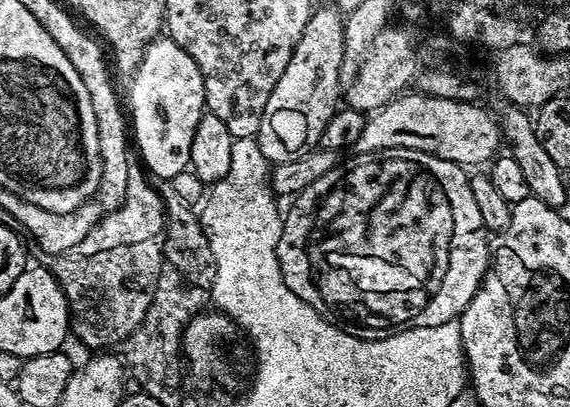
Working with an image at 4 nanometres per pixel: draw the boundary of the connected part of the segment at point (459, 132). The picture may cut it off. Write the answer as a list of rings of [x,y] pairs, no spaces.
[[[404,92],[392,102],[374,111],[365,124],[365,132],[357,139],[354,153],[368,154],[385,148],[409,148],[449,160],[464,168],[479,168],[500,153],[501,127],[496,115],[475,106],[474,101],[458,102],[435,98],[422,92]]]

